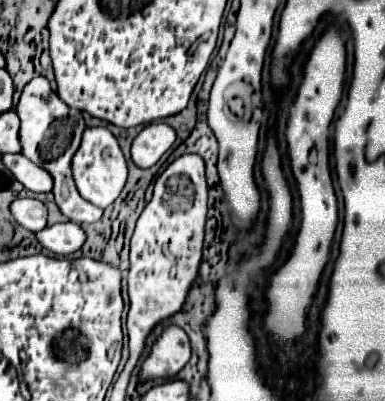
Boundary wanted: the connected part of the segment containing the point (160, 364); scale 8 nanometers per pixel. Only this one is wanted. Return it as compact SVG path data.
M169 324L163 328L161 336L153 342L149 356L143 360L137 382L159 380L159 378L175 378L177 372L189 362L191 346L189 336L183 328Z

